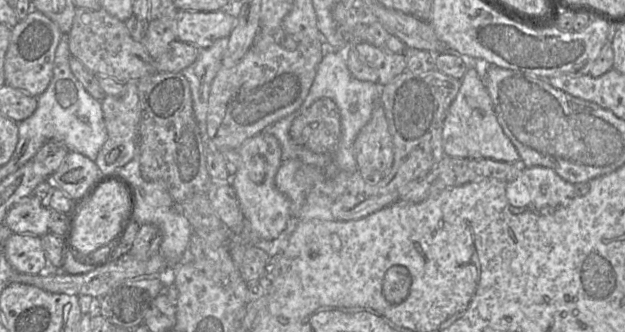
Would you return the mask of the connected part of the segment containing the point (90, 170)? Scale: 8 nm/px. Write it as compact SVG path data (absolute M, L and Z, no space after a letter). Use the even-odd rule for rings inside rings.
M69 152L59 168L45 181L52 183L69 198L84 198L107 173L101 173L94 161L75 152Z

